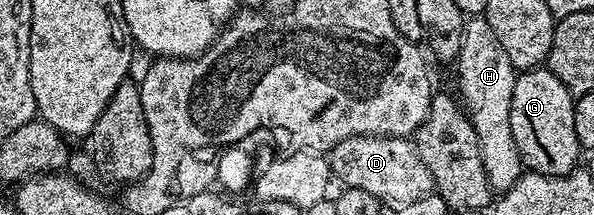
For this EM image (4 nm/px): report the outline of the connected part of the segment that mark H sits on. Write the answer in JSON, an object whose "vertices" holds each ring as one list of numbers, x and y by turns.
{"vertices":[[467,18,460,41,460,53,456,60,457,67,458,91,462,94,460,99,478,138,480,161,484,161,484,173,495,192,506,192,524,172,510,124,516,69,512,61,508,61,508,53,500,49,486,18]]}

